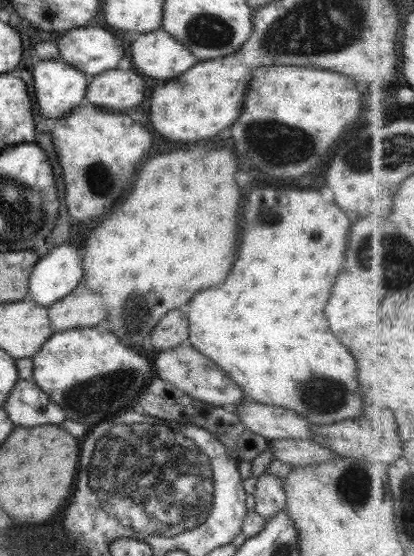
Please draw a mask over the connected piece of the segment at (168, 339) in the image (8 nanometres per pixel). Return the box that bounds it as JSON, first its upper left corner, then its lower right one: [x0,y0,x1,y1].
[150,309,188,351]

